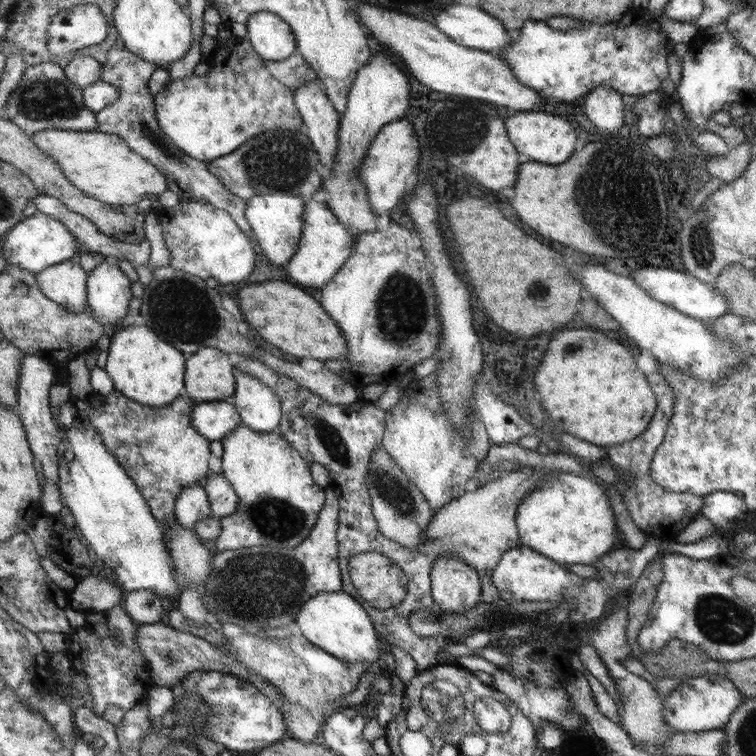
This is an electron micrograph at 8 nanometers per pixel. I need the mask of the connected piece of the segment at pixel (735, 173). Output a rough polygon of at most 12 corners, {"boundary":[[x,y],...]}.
{"boundary":[[750,141],[712,156],[706,170],[723,183],[734,182],[752,160]]}

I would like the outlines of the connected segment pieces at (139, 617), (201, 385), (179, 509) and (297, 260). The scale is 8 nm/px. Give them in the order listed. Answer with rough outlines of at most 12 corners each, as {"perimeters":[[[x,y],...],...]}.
{"perimeters":[[[125,592],[122,605],[136,623],[158,623],[162,598]],[[216,348],[188,358],[188,397],[234,403],[234,358]],[[205,480],[184,489],[175,501],[175,520],[194,531],[211,516]],[[309,198],[299,250],[296,286],[330,285],[354,246],[347,227]]]}

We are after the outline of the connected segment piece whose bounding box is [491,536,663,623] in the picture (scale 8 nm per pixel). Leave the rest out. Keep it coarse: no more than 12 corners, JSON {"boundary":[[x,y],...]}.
{"boundary":[[624,544],[587,579],[531,548],[507,550],[491,579],[504,600],[564,602],[597,620],[662,556]]}

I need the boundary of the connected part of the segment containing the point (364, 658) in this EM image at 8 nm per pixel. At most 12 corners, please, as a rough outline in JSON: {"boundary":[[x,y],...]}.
{"boundary":[[320,592],[295,623],[347,664],[374,664],[382,642],[361,600]]}

